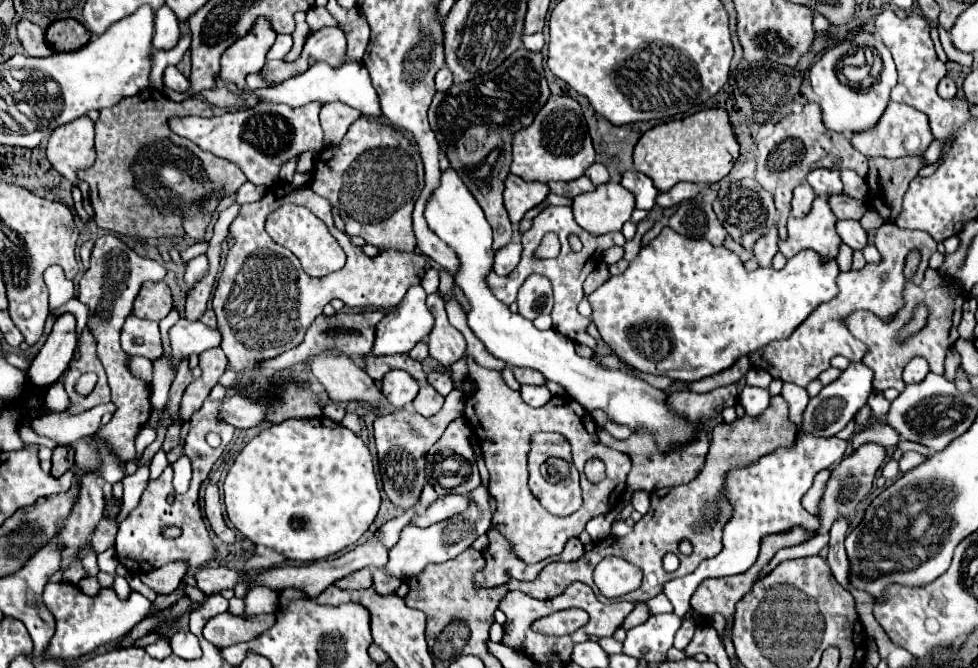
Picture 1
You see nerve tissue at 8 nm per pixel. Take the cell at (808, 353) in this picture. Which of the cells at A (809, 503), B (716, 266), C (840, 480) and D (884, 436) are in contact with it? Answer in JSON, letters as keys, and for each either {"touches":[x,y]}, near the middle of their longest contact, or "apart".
{"A":"apart","B":{"touches":[811,313]},"C":"apart","D":"apart"}

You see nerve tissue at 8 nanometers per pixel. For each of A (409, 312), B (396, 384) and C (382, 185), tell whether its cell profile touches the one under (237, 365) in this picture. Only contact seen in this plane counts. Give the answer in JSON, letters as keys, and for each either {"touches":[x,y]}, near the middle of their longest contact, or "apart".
{"A":{"touches":[403,297]},"B":"apart","C":{"touches":[320,194]}}

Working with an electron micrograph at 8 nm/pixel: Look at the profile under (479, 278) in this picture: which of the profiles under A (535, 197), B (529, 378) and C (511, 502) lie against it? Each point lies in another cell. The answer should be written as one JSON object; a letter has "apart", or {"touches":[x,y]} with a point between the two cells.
{"A":"apart","B":{"touches":[534,369]},"C":{"touches":[577,401]}}

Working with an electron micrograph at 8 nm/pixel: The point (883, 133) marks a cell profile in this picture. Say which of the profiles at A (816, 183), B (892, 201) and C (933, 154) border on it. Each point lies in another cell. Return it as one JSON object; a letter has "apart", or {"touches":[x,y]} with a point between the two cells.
{"A":"apart","B":{"touches":[895,157]},"C":{"touches":[927,147]}}

